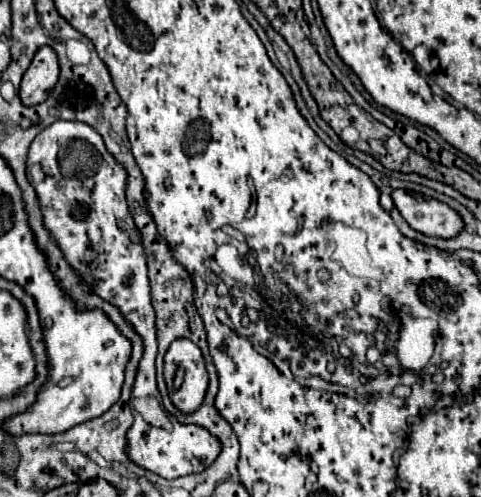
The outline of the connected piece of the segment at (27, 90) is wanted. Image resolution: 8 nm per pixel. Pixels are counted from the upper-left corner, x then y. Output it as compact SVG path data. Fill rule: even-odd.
M42 46L28 70L22 76L20 100L24 106L36 106L48 98L48 92L54 88L60 74L58 56L50 46Z

